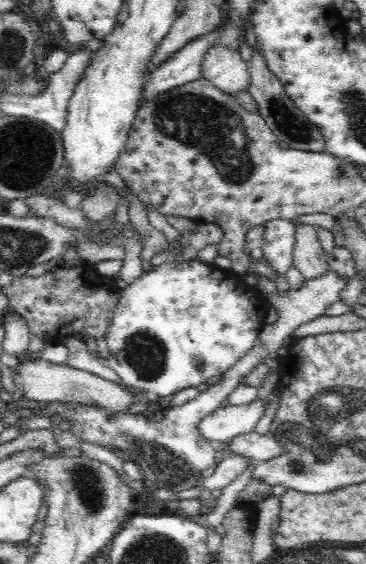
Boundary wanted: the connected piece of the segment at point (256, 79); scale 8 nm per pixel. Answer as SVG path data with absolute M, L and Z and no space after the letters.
M258 47L252 49L252 58L248 61L248 72L250 72L250 83L247 90L257 103L256 113L260 114L270 131L276 136L278 141L286 143L286 147L290 149L309 151L309 152L324 152L325 139L318 131L314 124L296 107L296 104L290 99L286 93L284 86L280 83L277 75L274 75L268 67L266 58Z

